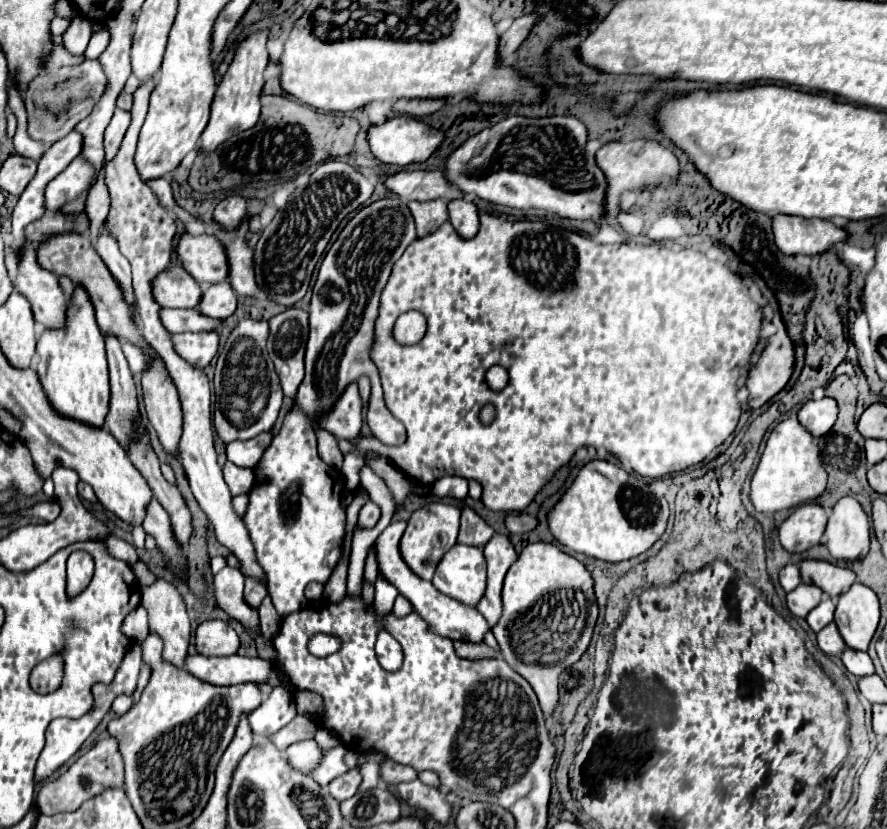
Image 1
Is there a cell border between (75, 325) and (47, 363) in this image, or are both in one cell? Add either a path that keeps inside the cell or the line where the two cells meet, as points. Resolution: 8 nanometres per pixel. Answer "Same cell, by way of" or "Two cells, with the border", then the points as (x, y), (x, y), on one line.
Same cell, by way of (62, 345), (44, 350)

